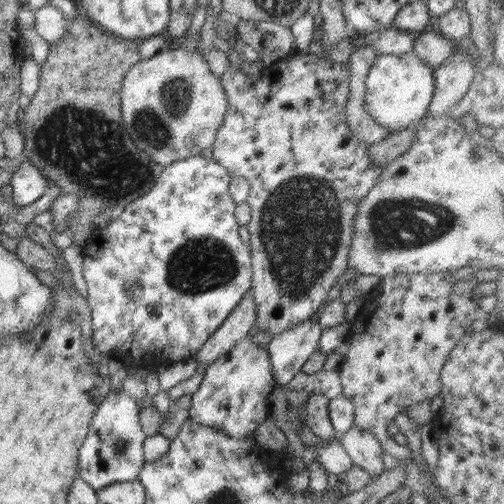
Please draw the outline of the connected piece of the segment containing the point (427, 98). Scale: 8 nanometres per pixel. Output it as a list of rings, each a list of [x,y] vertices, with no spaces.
[[[413,53],[394,55],[378,54],[365,81],[366,91],[361,95],[366,113],[388,134],[411,128],[427,114],[435,92],[433,70]]]

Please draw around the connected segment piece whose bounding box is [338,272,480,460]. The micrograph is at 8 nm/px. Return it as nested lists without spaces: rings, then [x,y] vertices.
[[[452,272],[404,273],[381,277],[379,284],[373,290],[372,298],[376,298],[378,302],[376,310],[370,314],[364,326],[366,334],[352,334],[352,340],[347,342],[348,354],[338,366],[342,395],[349,398],[354,405],[354,426],[374,434],[384,452],[400,460],[408,459],[410,449],[402,448],[402,445],[388,435],[388,424],[408,406],[424,400],[432,402],[434,397],[440,395],[440,373],[450,351],[468,330],[476,327],[475,318],[478,316],[476,310],[480,296],[473,293],[452,294],[454,282]]]

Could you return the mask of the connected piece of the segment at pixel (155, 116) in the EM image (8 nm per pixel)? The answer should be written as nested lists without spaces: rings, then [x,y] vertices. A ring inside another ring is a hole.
[[[171,45],[152,58],[134,64],[125,75],[121,89],[121,116],[134,144],[165,167],[212,148],[227,110],[227,101],[221,80],[209,70],[204,58],[192,49]]]

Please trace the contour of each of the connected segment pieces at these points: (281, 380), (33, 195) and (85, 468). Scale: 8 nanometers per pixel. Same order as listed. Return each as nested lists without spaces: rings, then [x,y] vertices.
[[[314,319],[272,336],[267,352],[274,380],[278,384],[287,385],[294,375],[302,370],[303,364],[318,350],[320,336],[324,330]]]
[[[23,159],[16,172],[12,173],[12,202],[18,206],[26,206],[36,202],[46,193],[48,182],[43,174],[32,164]]]
[[[110,391],[98,405],[90,421],[90,431],[78,452],[78,474],[95,491],[112,483],[134,480],[142,470],[145,463],[142,444],[149,433],[142,431],[140,412],[134,396],[126,395],[124,391]]]

